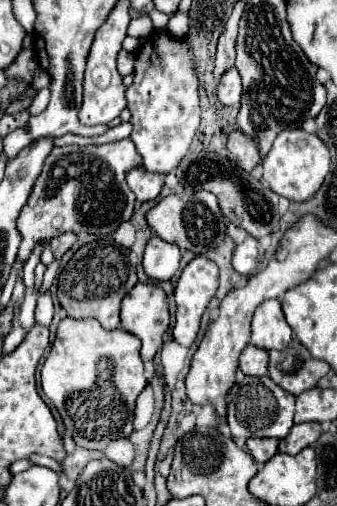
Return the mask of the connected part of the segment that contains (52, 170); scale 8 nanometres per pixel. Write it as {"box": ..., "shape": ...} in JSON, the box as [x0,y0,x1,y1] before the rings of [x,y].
{"box":[17,138,141,262],"shape":[[[129,138],[105,146],[53,148],[17,220],[17,228],[23,236],[17,262],[25,262],[37,242],[63,232],[89,232],[99,236],[115,232],[117,226],[133,214],[135,194],[129,190],[125,174],[137,166],[141,166],[141,156]]]}

